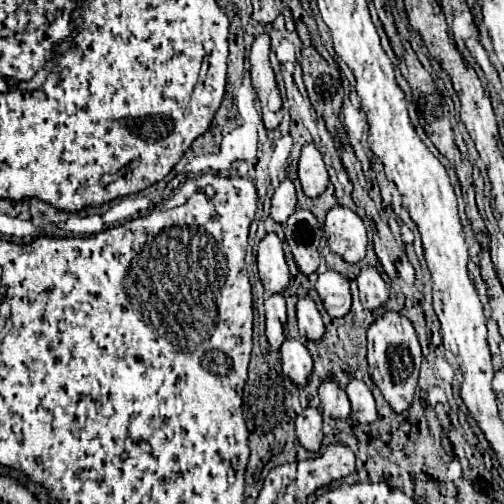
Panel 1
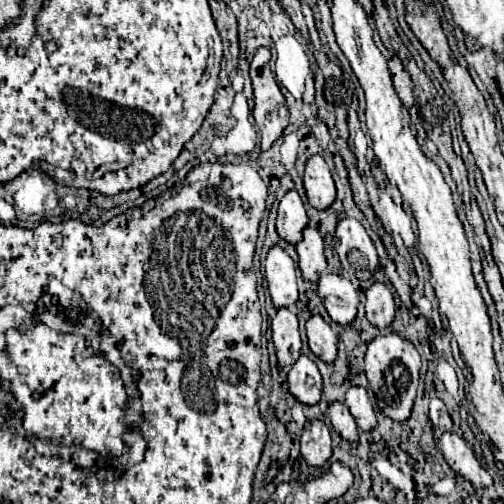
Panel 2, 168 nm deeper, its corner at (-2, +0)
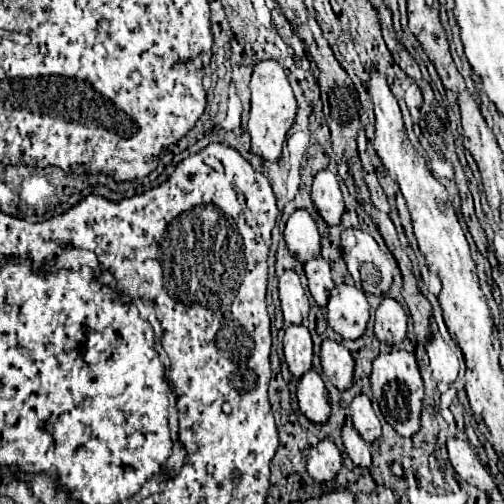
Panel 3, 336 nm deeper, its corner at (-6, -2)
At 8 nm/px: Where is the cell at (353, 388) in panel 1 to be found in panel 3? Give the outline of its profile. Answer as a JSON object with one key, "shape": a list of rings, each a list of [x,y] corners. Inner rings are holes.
{"shape":[[[356,395],[354,401],[350,403],[350,413],[352,413],[352,423],[356,427],[356,431],[362,435],[362,439],[366,443],[372,443],[380,437],[382,429],[380,429],[380,421],[372,409],[372,403],[366,395]]]}

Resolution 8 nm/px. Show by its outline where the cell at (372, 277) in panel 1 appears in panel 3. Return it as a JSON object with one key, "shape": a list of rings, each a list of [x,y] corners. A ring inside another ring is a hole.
{"shape":[[[384,297],[380,307],[374,313],[374,333],[382,345],[396,345],[406,337],[406,311],[404,307],[392,299]]]}

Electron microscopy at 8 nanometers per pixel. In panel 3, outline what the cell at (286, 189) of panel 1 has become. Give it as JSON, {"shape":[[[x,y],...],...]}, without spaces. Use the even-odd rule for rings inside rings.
{"shape":[[[296,209],[284,229],[284,241],[292,257],[308,261],[320,253],[320,233],[306,209]]]}

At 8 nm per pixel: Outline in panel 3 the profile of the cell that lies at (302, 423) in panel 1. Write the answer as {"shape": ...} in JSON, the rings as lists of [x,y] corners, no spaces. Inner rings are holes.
{"shape":[[[330,439],[320,441],[308,453],[308,473],[318,483],[334,479],[336,473],[340,471],[340,465],[342,465],[342,455],[334,445],[334,441]]]}

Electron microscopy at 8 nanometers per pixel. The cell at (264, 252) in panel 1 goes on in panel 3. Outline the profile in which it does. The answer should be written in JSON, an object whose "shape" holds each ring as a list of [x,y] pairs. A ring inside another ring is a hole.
{"shape":[[[286,269],[280,275],[278,291],[280,291],[284,321],[286,323],[302,323],[308,317],[310,303],[308,303],[308,297],[306,297],[304,289],[302,289],[300,277],[294,269]]]}

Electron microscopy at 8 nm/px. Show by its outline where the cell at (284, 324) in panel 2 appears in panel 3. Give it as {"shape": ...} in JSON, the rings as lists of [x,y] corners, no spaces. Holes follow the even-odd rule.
{"shape":[[[304,325],[284,329],[284,357],[294,377],[302,377],[312,367],[312,339]]]}

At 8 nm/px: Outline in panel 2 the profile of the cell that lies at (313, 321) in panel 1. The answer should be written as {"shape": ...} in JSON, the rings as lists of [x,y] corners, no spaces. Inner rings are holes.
{"shape":[[[314,315],[306,323],[306,333],[308,333],[308,345],[310,351],[324,363],[334,363],[338,355],[338,337],[332,331],[332,327],[320,317]]]}

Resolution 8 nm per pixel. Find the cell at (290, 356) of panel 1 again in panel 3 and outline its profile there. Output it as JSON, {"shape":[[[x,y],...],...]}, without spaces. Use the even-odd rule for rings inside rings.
{"shape":[[[310,369],[306,371],[298,381],[298,403],[300,411],[312,421],[312,423],[324,423],[330,415],[330,403],[328,403],[328,391],[324,387],[322,377]]]}

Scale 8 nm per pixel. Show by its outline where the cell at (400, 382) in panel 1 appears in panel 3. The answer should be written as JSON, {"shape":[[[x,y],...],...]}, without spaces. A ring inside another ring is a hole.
{"shape":[[[390,351],[380,353],[372,363],[372,393],[380,405],[384,419],[402,435],[410,437],[420,429],[420,409],[422,409],[422,377],[418,371],[416,357],[408,351]]]}

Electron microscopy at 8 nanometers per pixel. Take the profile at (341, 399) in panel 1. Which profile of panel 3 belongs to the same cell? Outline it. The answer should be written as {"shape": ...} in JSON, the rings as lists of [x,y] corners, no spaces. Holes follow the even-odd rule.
{"shape":[[[344,425],[342,427],[342,441],[344,441],[346,455],[356,465],[362,465],[362,467],[370,465],[370,447],[366,445],[366,441],[362,441],[360,433],[352,425]]]}

